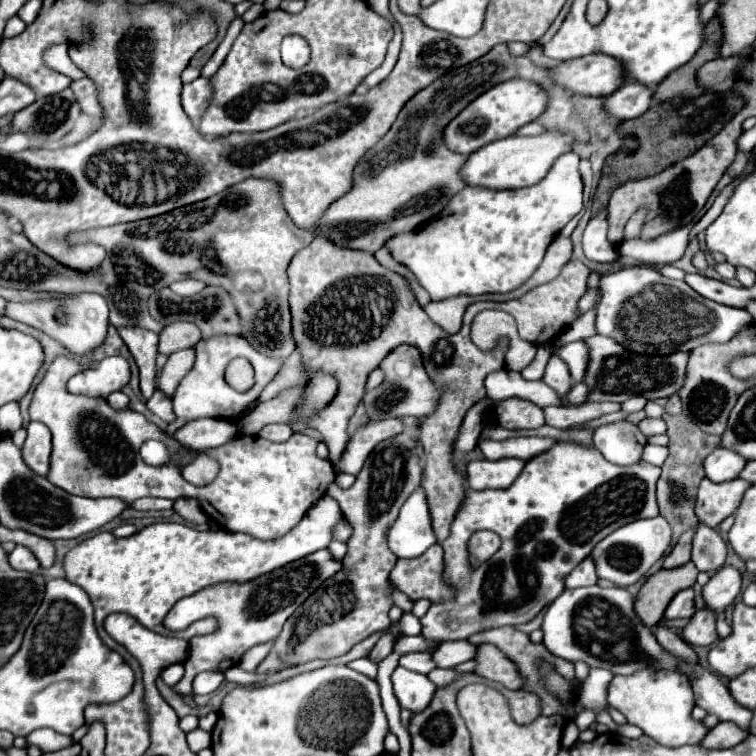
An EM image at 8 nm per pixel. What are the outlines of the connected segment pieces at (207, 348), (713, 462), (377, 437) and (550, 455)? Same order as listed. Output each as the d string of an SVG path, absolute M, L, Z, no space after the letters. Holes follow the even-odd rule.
M217 334L217 336L209 336L205 340L199 340L193 348L195 348L195 364L187 372L187 376L181 380L181 384L177 386L175 396L173 396L173 412L175 412L177 418L165 430L165 434L169 438L173 438L179 428L183 428L185 424L199 420L199 418L223 418L223 420L229 420L229 422L237 420L249 408L249 404L253 404L257 400L261 390L275 378L275 374L281 370L281 366L285 362L283 358L271 358L271 356L257 352L241 336ZM237 356L247 358L255 368L255 386L249 392L235 392L225 382L225 368Z
M729 448L713 450L705 460L705 476L713 482L727 482L739 476L749 460Z
M379 420L379 422L367 422L363 428L355 432L355 436L349 440L345 456L341 458L341 470L349 474L359 474L363 468L363 462L371 454L371 450L385 438L395 436L403 432L405 424L403 420Z
M561 442L553 444L547 452L527 460L523 472L507 490L475 492L467 488L467 498L461 506L461 512L457 514L457 520L453 522L451 536L441 542L445 550L443 582L455 590L455 596L451 600L431 604L427 614L421 618L421 636L433 642L465 640L475 632L531 622L565 590L565 576L591 554L599 540L637 518L659 516L659 508L653 494L659 474L661 468L647 462L633 466L617 466L609 464L595 448ZM477 530L493 530L501 536L503 544L497 554L493 554L481 566L473 568L469 552L465 550L465 532Z

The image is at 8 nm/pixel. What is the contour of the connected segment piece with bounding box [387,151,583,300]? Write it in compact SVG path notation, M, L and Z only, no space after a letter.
M568 152L555 161L549 174L535 186L519 190L489 190L481 186L467 186L461 194L453 196L441 216L429 220L415 232L393 238L387 246L401 264L409 266L421 286L431 294L431 300L445 300L451 296L477 296L489 292L511 292L519 288L541 264L547 246L559 230L583 208L583 182L579 174L580 158Z

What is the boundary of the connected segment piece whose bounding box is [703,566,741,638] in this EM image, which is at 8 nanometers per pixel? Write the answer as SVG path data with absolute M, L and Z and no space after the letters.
M725 566L717 570L711 580L703 586L703 602L715 614L719 638L729 636L729 624L725 622L727 606L737 598L741 592L741 574L739 570Z

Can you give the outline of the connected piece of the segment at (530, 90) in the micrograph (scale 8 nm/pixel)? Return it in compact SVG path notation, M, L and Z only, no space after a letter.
M513 78L513 80L501 82L493 86L489 92L481 94L477 100L473 100L473 104L469 104L469 108L465 108L465 112L461 112L457 120L453 120L445 128L445 144L449 144L453 152L461 152L469 156L481 146L495 142L499 138L511 136L521 126L537 120L547 110L547 104L549 104L549 96L545 88L541 88L531 80Z

